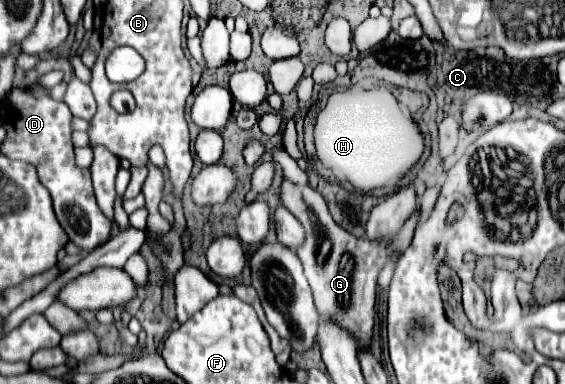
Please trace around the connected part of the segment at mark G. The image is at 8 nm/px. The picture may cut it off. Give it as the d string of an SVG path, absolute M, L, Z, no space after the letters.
M283 180L281 186L281 200L283 206L305 226L307 238L303 246L299 246L297 254L305 268L305 276L311 284L313 298L321 320L333 320L339 328L347 330L355 340L359 350L367 350L371 346L371 332L373 332L373 318L375 318L375 294L377 294L377 274L387 262L393 250L405 250L413 238L413 230L417 224L417 214L413 214L393 246L385 248L369 238L351 236L347 230L335 224L329 214L329 208L319 192L311 186L295 186L289 180Z

